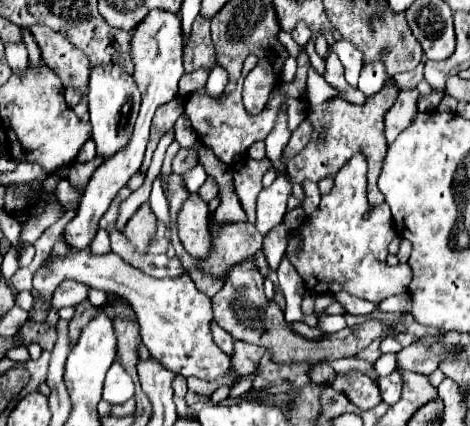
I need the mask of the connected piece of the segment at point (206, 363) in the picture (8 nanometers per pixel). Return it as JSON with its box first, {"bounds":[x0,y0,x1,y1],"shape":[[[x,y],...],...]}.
{"bounds":[33,250,231,380],"shape":[[[85,250],[69,252],[65,256],[49,254],[35,272],[33,288],[39,290],[45,296],[45,304],[49,304],[47,296],[51,296],[63,280],[77,280],[89,284],[91,288],[101,288],[103,292],[115,292],[119,298],[127,300],[137,314],[143,344],[167,370],[185,378],[197,376],[201,380],[215,380],[231,370],[231,358],[225,356],[221,348],[217,348],[211,336],[211,298],[199,292],[191,280],[185,280],[185,276],[159,280],[129,266],[113,252],[105,256],[93,256],[89,250]]]}

